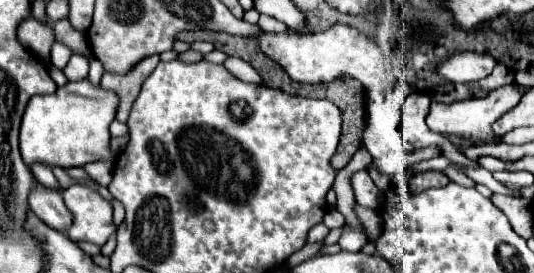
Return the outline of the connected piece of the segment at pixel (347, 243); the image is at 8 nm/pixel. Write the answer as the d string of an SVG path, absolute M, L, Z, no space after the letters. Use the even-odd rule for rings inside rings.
M347 226L345 236L341 236L337 244L341 246L341 250L359 252L359 250L367 244L367 236L365 236L361 230L355 230L355 228L349 228L349 226Z

